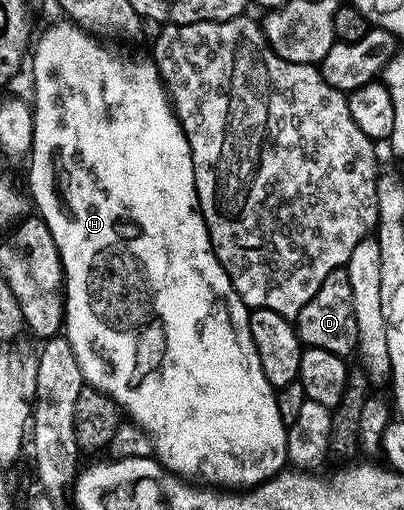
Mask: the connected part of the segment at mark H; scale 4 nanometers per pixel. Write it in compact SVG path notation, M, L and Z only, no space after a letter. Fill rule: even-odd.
M62 19L49 25L40 36L38 33L33 44L33 55L29 60L31 76L35 79L35 117L27 184L31 187L30 203L35 203L34 211L49 226L53 242L57 242L61 254L67 301L67 341L77 354L84 381L98 392L112 396L124 413L151 435L155 447L154 459L168 472L174 472L176 476L191 482L202 482L223 490L250 490L284 471L288 463L287 425L283 423L277 410L276 389L272 388L269 378L265 378L265 370L261 370L261 358L257 358L257 346L253 346L253 334L249 330L251 312L237 294L229 274L221 266L211 245L207 223L199 209L189 142L185 138L181 122L175 116L174 108L171 107L171 98L167 95L163 79L159 77L154 59L130 60L127 56L118 56L87 29L70 19Z

